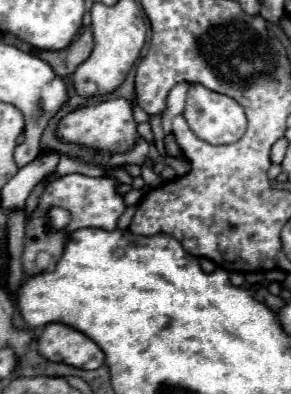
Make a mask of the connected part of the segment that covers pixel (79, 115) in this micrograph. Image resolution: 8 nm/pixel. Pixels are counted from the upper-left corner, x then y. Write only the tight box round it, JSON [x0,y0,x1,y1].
[58,98,138,152]

